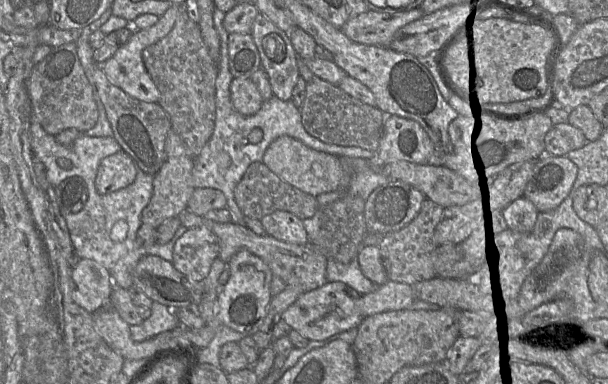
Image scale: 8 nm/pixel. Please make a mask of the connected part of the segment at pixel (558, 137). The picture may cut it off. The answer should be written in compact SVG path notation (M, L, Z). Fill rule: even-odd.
M569 123L555 124L545 136L545 155L567 156L570 151L583 147L587 140L581 130Z

